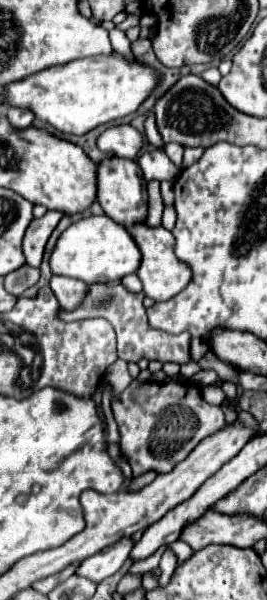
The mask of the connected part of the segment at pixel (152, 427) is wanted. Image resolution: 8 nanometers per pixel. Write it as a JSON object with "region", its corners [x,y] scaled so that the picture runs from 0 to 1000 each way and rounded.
{"region":[[[491,635],[438,672],[423,672],[423,692],[453,722],[453,752],[483,765],[498,795],[566,782],[588,788],[640,785],[753,732],[843,708],[835,685],[768,672],[753,648],[708,635],[693,635],[693,642]]]}

